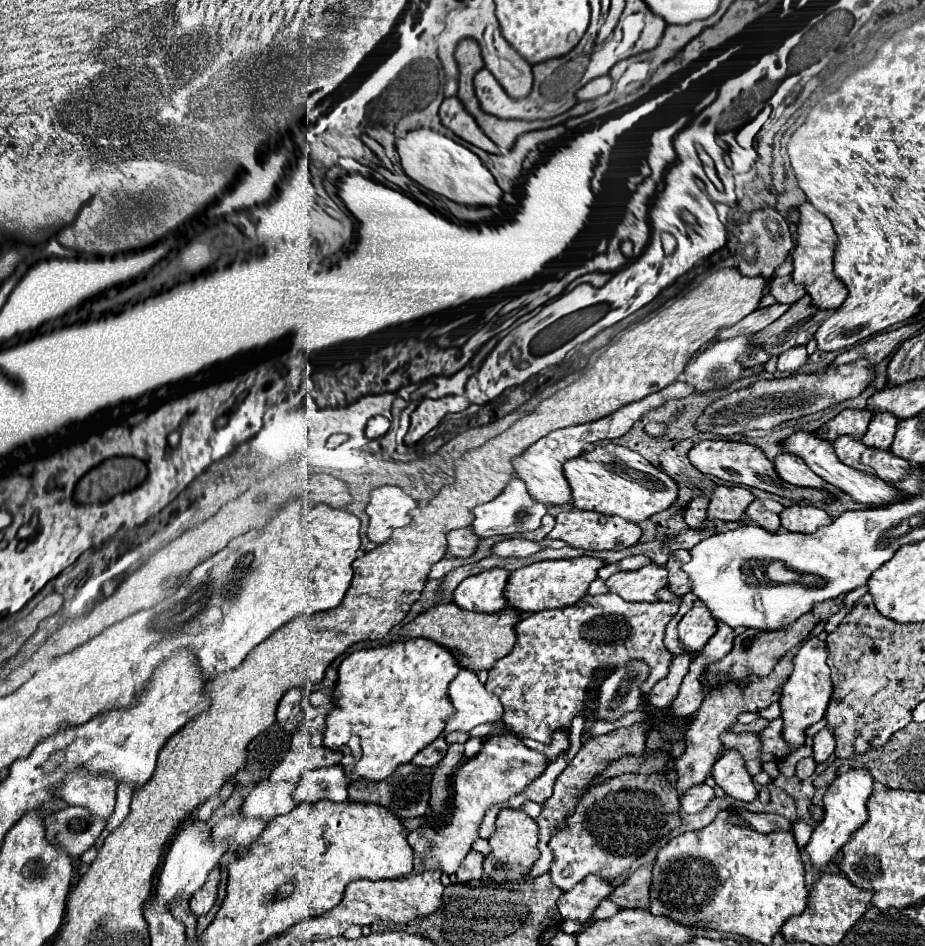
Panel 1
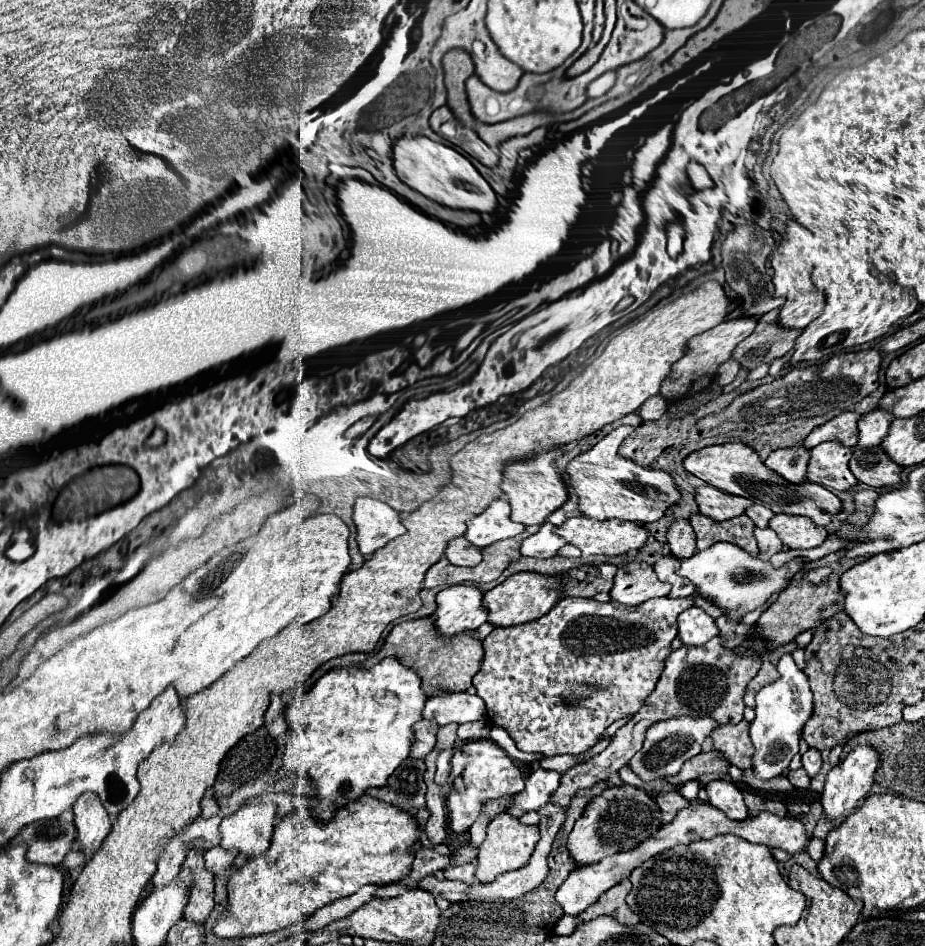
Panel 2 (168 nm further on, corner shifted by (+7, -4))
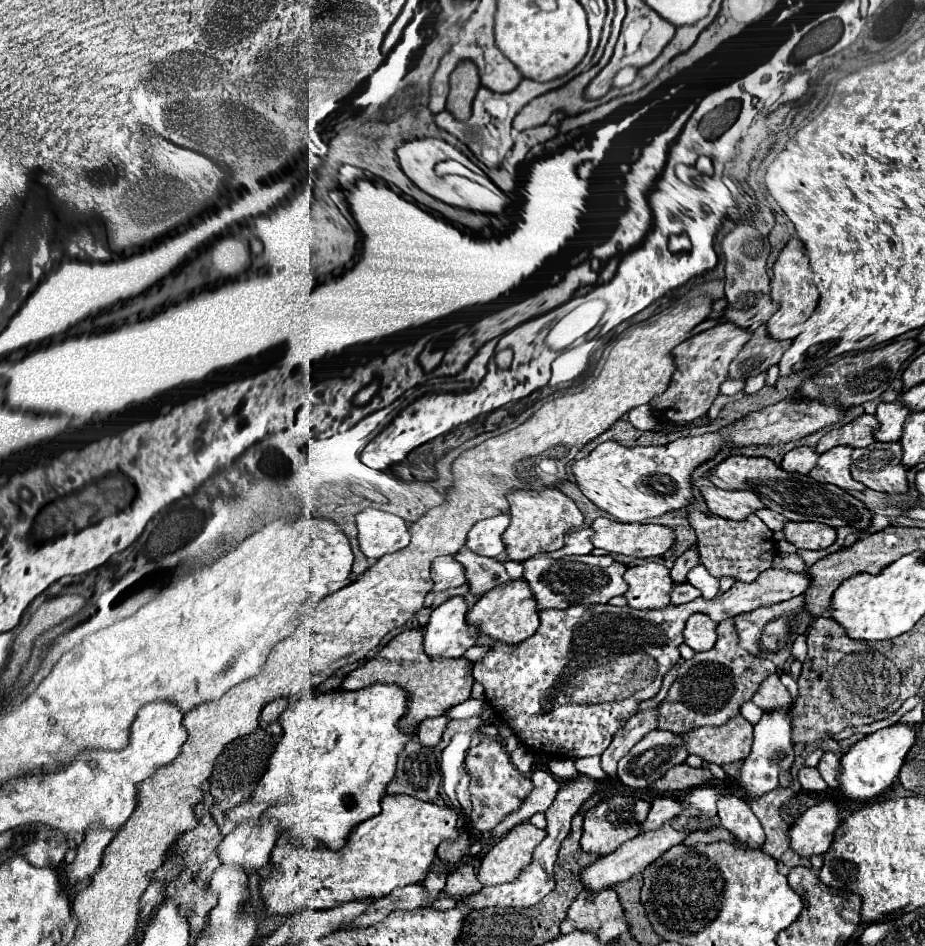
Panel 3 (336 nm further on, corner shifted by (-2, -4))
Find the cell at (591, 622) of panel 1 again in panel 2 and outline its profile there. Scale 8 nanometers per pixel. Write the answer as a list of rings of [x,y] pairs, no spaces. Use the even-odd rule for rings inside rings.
[[[697,594],[689,596],[689,598],[677,598],[677,600],[669,600],[669,598],[653,598],[645,604],[639,604],[639,606],[625,606],[625,604],[617,604],[615,600],[609,600],[609,602],[597,602],[593,598],[563,598],[555,604],[555,608],[551,612],[547,612],[545,616],[537,618],[537,620],[531,620],[531,622],[525,622],[525,624],[519,624],[519,626],[507,626],[507,628],[493,628],[493,632],[483,640],[483,648],[485,648],[485,656],[483,656],[483,664],[481,664],[481,670],[475,674],[473,678],[473,686],[477,688],[477,696],[485,700],[487,704],[487,720],[493,724],[493,726],[501,726],[509,732],[509,736],[515,740],[517,748],[523,750],[523,752],[543,752],[545,756],[557,756],[557,754],[579,754],[579,752],[585,752],[589,750],[591,746],[597,744],[597,740],[601,738],[601,734],[617,720],[625,718],[625,716],[631,716],[635,714],[641,704],[645,704],[645,696],[649,696],[649,692],[653,692],[659,676],[661,676],[661,668],[667,660],[667,656],[671,654],[671,640],[675,638],[675,622],[677,622],[677,616],[687,610],[689,606],[693,606],[693,598]],[[573,682],[573,684],[585,684],[585,686],[595,686],[595,694],[589,696],[589,698],[583,698],[579,700],[579,704],[571,706],[565,698],[563,698],[563,688]]]

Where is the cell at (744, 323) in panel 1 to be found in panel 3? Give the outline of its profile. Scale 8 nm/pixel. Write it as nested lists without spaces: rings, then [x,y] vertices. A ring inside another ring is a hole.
[[[730,322],[716,324],[710,330],[704,330],[690,340],[684,340],[672,350],[672,358],[676,360],[676,372],[672,374],[670,386],[666,392],[654,396],[650,400],[652,410],[672,424],[688,424],[708,412],[714,398],[718,396],[720,384],[728,378],[728,364],[738,356],[742,346],[750,340],[750,332],[742,330]]]

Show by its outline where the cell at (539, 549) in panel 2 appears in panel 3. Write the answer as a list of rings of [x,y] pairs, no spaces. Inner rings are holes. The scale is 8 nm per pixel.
[[[580,528],[568,536],[568,544],[556,552],[550,552],[550,556],[560,558],[560,556],[574,556],[574,554],[590,554],[594,550],[592,542],[592,528]]]

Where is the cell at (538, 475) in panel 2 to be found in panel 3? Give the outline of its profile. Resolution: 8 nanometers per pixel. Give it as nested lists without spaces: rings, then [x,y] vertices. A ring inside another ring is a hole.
[[[546,488],[542,492],[516,490],[508,494],[510,502],[510,526],[502,534],[502,542],[506,544],[504,562],[522,562],[538,552],[554,552],[564,546],[564,534],[572,528],[580,528],[584,524],[584,516],[576,508],[576,504],[564,496],[558,488]]]

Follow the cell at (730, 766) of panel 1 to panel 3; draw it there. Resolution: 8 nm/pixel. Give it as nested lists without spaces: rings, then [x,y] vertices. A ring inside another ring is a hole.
[[[724,796],[718,800],[718,818],[722,828],[726,828],[742,848],[762,848],[766,834],[760,820],[752,814],[746,800],[738,796]]]

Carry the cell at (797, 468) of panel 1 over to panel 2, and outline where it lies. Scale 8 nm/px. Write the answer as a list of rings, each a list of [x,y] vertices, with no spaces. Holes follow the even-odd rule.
[[[803,446],[783,448],[769,454],[765,464],[785,478],[791,484],[801,484],[807,480],[807,464],[809,464],[809,450]]]

